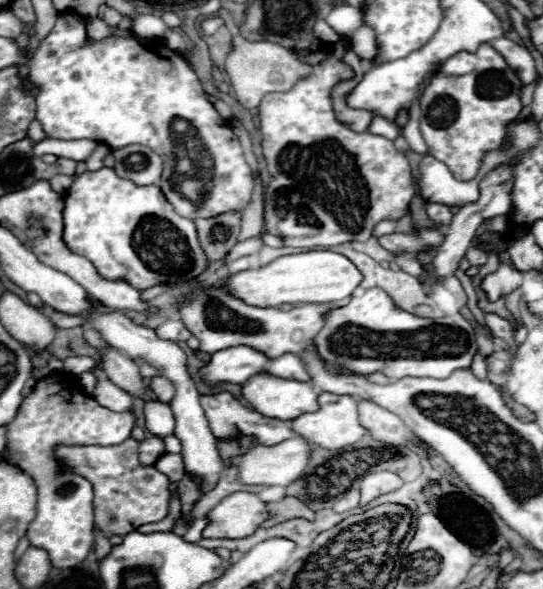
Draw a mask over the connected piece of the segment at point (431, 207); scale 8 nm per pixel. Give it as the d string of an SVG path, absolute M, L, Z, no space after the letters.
M429 203L429 205L427 205L427 215L429 215L429 219L431 219L435 225L439 225L439 227L449 225L449 223L451 223L451 217L453 217L451 209L445 207L445 205L439 205L439 203Z

